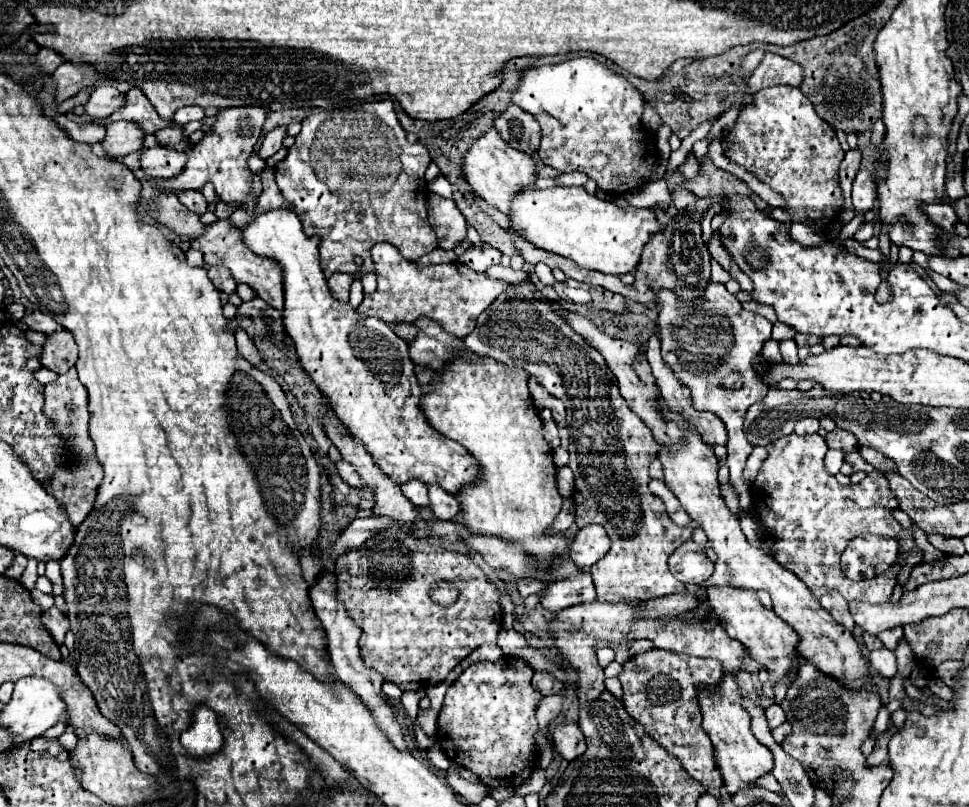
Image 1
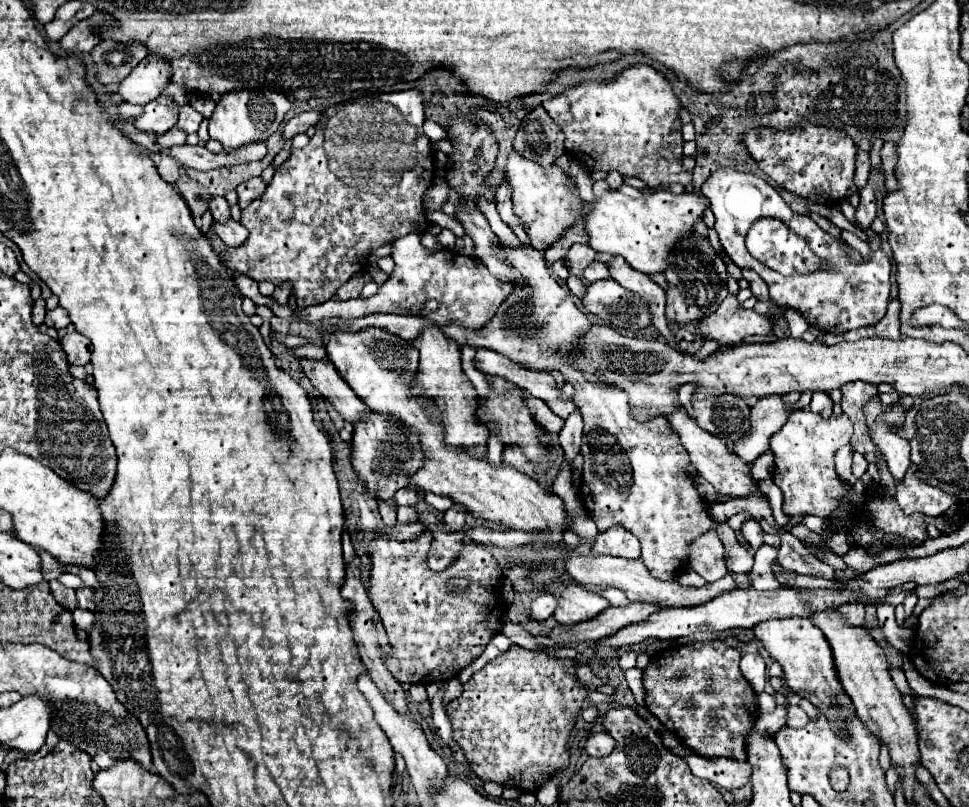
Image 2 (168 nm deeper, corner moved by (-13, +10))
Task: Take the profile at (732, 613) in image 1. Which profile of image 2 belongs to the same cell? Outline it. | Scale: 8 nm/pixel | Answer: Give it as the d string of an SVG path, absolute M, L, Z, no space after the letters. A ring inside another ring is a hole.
M783 618L783 620L767 620L753 628L753 634L757 640L761 640L781 666L783 666L783 678L787 686L799 694L801 698L807 698L813 706L817 706L831 724L831 730L837 736L845 736L845 720L853 716L853 702L849 700L847 692L841 688L841 682L837 680L835 664L833 664L833 652L829 648L829 642L825 640L823 632L809 620L809 618Z

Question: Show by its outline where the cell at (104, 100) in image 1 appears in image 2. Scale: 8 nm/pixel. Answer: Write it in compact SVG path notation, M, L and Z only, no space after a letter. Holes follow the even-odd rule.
M149 54L141 64L119 84L119 94L125 102L141 104L155 100L161 96L163 88L171 82L173 70L167 60L161 56Z

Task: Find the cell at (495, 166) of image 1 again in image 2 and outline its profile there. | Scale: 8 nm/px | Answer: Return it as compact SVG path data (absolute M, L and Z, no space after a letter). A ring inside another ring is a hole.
M513 150L507 160L505 176L513 186L513 210L517 218L523 222L533 248L539 252L553 248L565 236L565 232L575 224L577 216L581 216L581 210L585 206L577 194L569 192L565 172L557 166L543 170L541 166L525 160L519 152Z

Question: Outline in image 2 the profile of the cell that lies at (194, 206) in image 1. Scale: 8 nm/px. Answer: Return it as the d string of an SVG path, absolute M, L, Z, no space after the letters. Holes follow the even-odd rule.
M211 198L209 200L209 208L211 208L211 214L217 222L225 224L229 218L231 218L231 212L229 212L229 204L225 198Z

